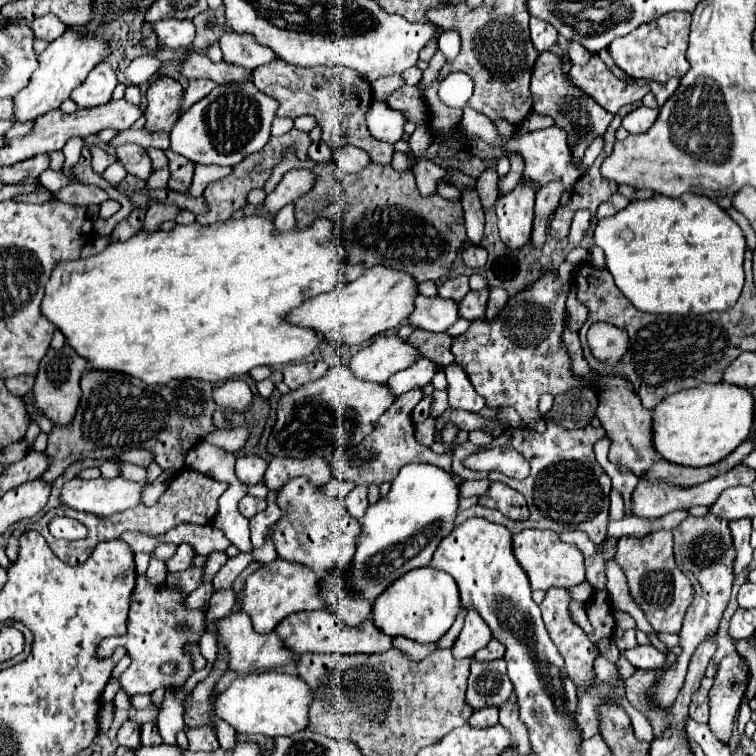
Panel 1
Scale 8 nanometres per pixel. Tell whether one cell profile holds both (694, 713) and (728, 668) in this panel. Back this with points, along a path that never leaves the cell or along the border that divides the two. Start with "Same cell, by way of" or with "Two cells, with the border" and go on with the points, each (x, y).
Two cells, with the border (708, 724), (710, 717), (709, 693), (711, 687), (713, 686), (714, 679)

